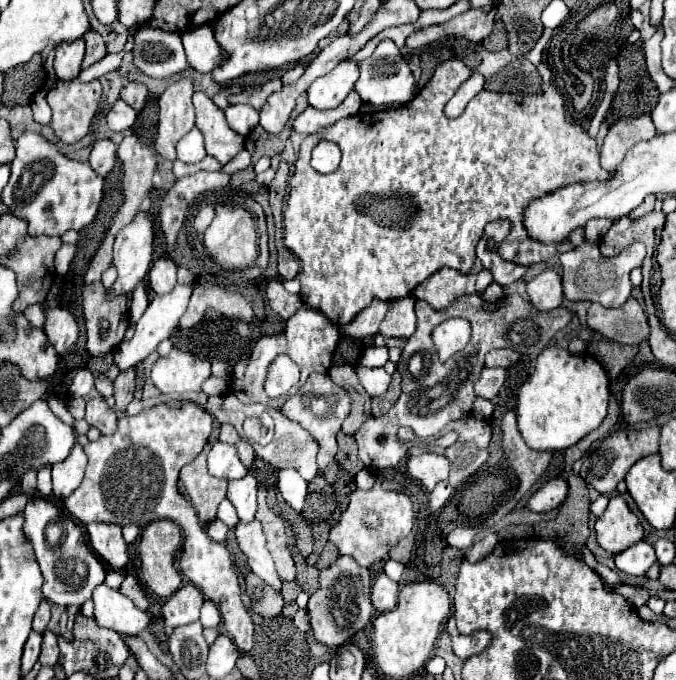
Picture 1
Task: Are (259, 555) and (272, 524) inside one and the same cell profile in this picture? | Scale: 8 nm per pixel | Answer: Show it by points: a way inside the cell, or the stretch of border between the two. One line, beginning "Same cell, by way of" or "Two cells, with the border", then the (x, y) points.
Two cells, with the border (254, 519), (261, 521), (262, 529), (264, 535), (266, 536), (267, 548), (269, 549), (269, 552), (272, 555), (278, 575), (280, 576), (282, 582)

